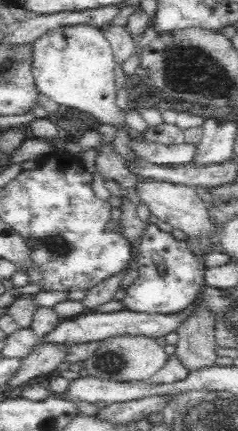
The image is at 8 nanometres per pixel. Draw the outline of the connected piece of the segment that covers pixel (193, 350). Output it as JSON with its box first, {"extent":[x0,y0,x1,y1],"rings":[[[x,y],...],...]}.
{"extent":[173,309,217,373],"rings":[[[199,309],[176,330],[178,340],[173,356],[189,373],[217,365],[215,314]]]}

